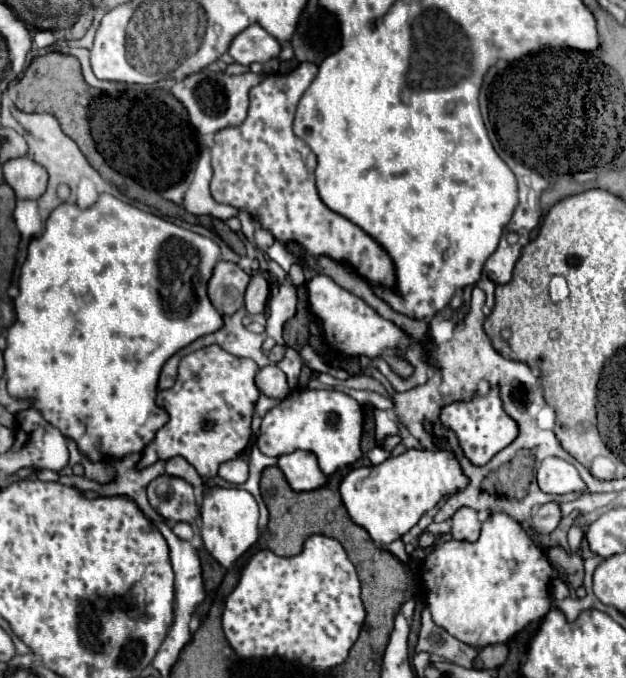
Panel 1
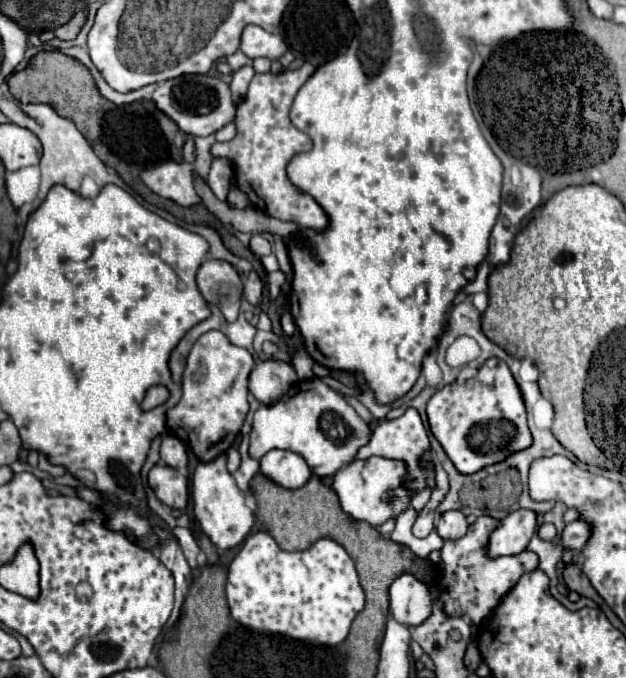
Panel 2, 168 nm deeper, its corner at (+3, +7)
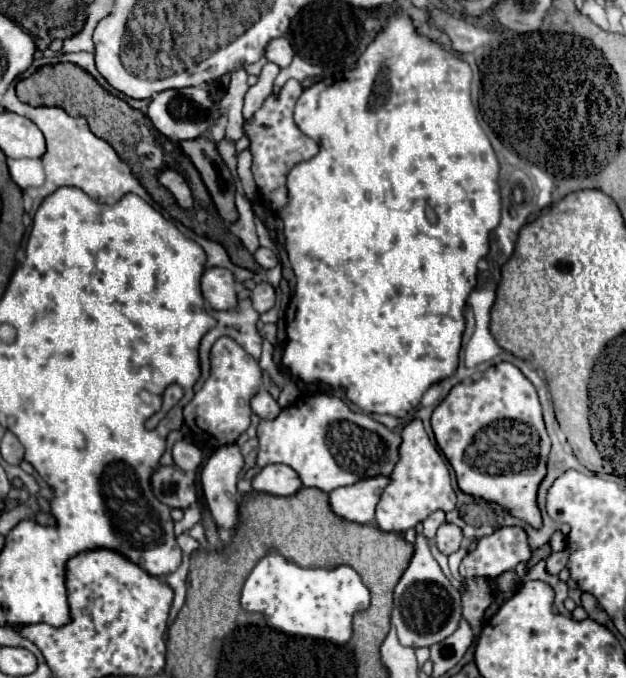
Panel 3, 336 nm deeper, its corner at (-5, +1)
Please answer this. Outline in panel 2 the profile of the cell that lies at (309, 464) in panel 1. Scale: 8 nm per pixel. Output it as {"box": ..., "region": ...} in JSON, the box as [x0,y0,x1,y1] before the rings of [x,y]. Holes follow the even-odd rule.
{"box":[259,450,311,488],"region":[[[271,450],[259,460],[259,472],[281,488],[301,488],[309,478],[311,470],[305,460],[287,450]]]}

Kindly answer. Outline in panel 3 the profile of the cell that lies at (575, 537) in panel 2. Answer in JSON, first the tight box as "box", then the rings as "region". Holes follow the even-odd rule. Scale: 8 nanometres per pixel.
{"box":[547,546,571,574],"region":[[[569,546],[563,548],[561,552],[553,552],[553,554],[549,556],[549,560],[547,560],[547,570],[549,570],[551,574],[559,574],[559,572],[567,566],[569,556],[571,556],[571,548],[569,548]]]}

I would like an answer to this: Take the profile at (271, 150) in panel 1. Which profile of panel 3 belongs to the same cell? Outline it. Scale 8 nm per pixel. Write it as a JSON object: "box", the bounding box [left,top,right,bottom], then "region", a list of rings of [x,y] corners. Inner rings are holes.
{"box":[243,80,319,212],"region":[[[289,80],[279,90],[279,94],[271,94],[263,102],[263,106],[253,114],[253,118],[247,120],[243,126],[243,132],[249,138],[249,150],[253,156],[251,172],[253,172],[255,184],[263,196],[263,204],[273,212],[279,212],[287,206],[287,198],[289,198],[287,196],[287,174],[289,174],[289,170],[295,164],[309,160],[319,152],[319,144],[313,138],[305,136],[293,122],[293,108],[295,108],[295,102],[301,96],[301,92],[303,92],[303,86],[297,80]]]}

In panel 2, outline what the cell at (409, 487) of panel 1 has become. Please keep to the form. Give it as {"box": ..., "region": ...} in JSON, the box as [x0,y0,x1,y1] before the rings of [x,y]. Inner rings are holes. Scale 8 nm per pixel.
{"box":[333,456,411,526],"region":[[[371,456],[367,460],[355,460],[349,466],[341,468],[335,476],[333,476],[333,492],[337,494],[341,508],[353,516],[355,520],[365,520],[371,526],[379,526],[389,518],[399,516],[409,500],[411,500],[411,492],[405,490],[401,484],[405,480],[405,464],[399,460],[387,460],[381,456]]]}

